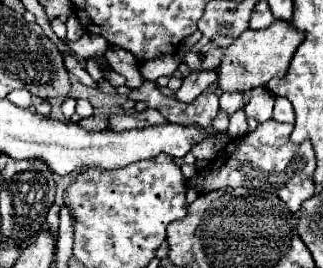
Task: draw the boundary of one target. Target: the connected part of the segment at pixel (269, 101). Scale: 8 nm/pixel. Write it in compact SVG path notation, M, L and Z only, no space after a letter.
M258 86L248 94L246 102L246 116L256 118L258 122L266 122L273 115L274 94L266 86Z

